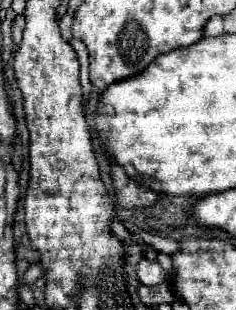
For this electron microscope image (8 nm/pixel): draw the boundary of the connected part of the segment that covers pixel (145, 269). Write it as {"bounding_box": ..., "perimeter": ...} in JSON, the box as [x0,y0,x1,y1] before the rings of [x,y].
{"bounding_box":[137,259,166,286],"perimeter":[[[141,259],[137,265],[137,279],[146,286],[160,285],[166,280],[166,273],[157,261]]]}

